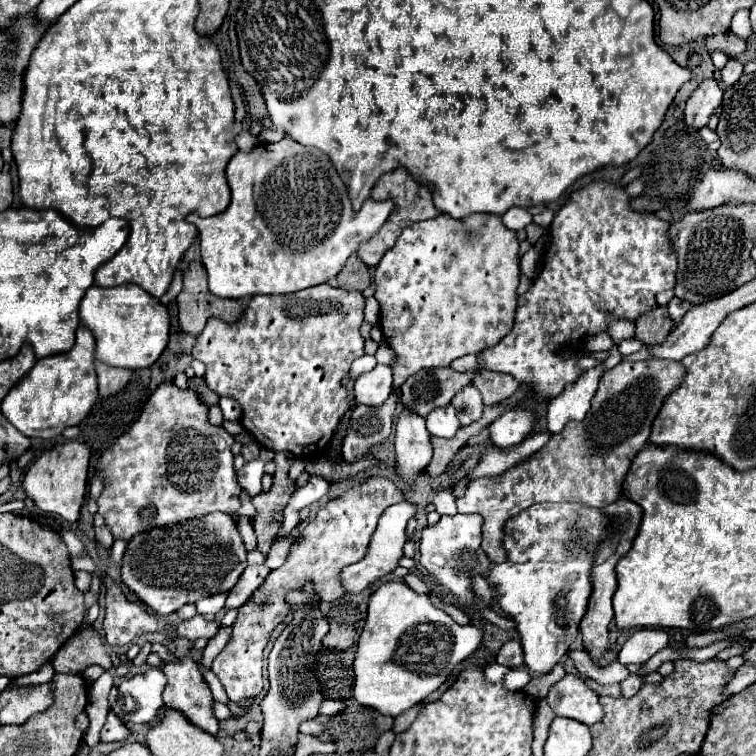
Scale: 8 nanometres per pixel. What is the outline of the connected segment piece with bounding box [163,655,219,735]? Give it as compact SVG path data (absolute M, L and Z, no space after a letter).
M191 655L179 659L177 663L167 663L163 665L165 669L165 675L169 677L169 685L165 687L165 693L163 693L163 701L169 709L175 709L179 711L185 719L189 719L189 723L193 723L195 727L215 735L219 731L219 721L213 717L213 695L211 695L211 689L207 685L207 681L203 679L203 675L199 673L197 669L197 663Z

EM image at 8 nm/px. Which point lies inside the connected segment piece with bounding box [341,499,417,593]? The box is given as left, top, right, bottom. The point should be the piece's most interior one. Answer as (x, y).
(386, 548)

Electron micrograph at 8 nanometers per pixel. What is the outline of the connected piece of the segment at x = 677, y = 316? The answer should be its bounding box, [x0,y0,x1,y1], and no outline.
[667,297,691,325]

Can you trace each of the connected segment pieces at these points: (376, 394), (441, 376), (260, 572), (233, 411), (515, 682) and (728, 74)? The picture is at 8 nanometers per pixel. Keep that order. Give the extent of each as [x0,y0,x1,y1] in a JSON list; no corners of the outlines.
[[355,365,393,405],[401,363,483,417],[225,563,271,609],[219,397,241,421],[505,669,531,691],[721,57,743,85]]

